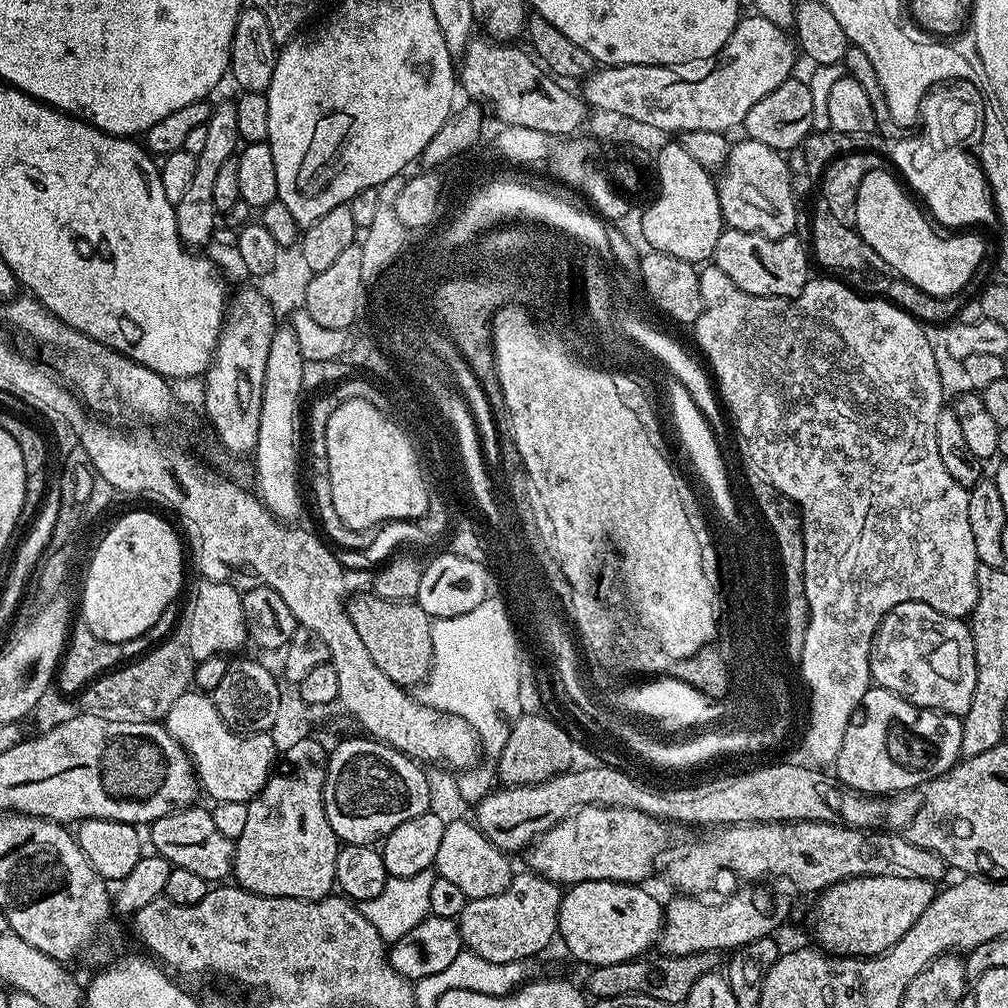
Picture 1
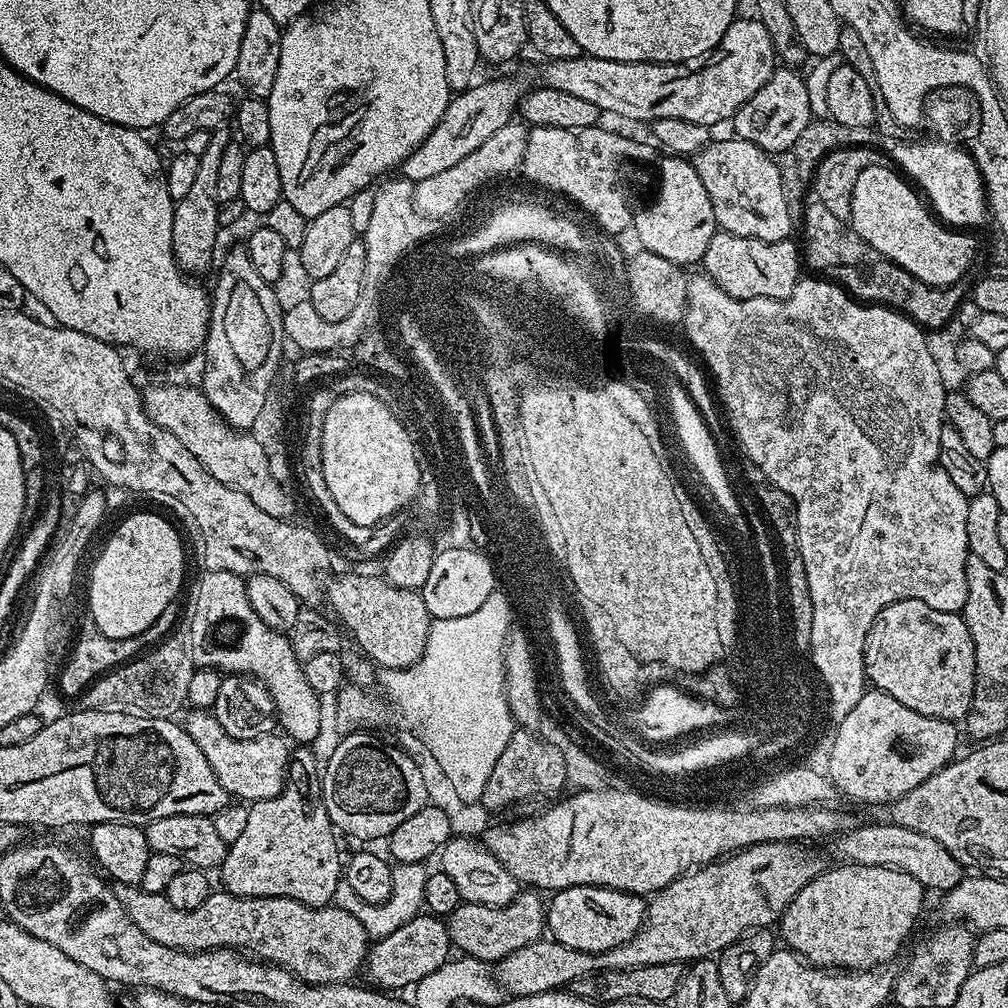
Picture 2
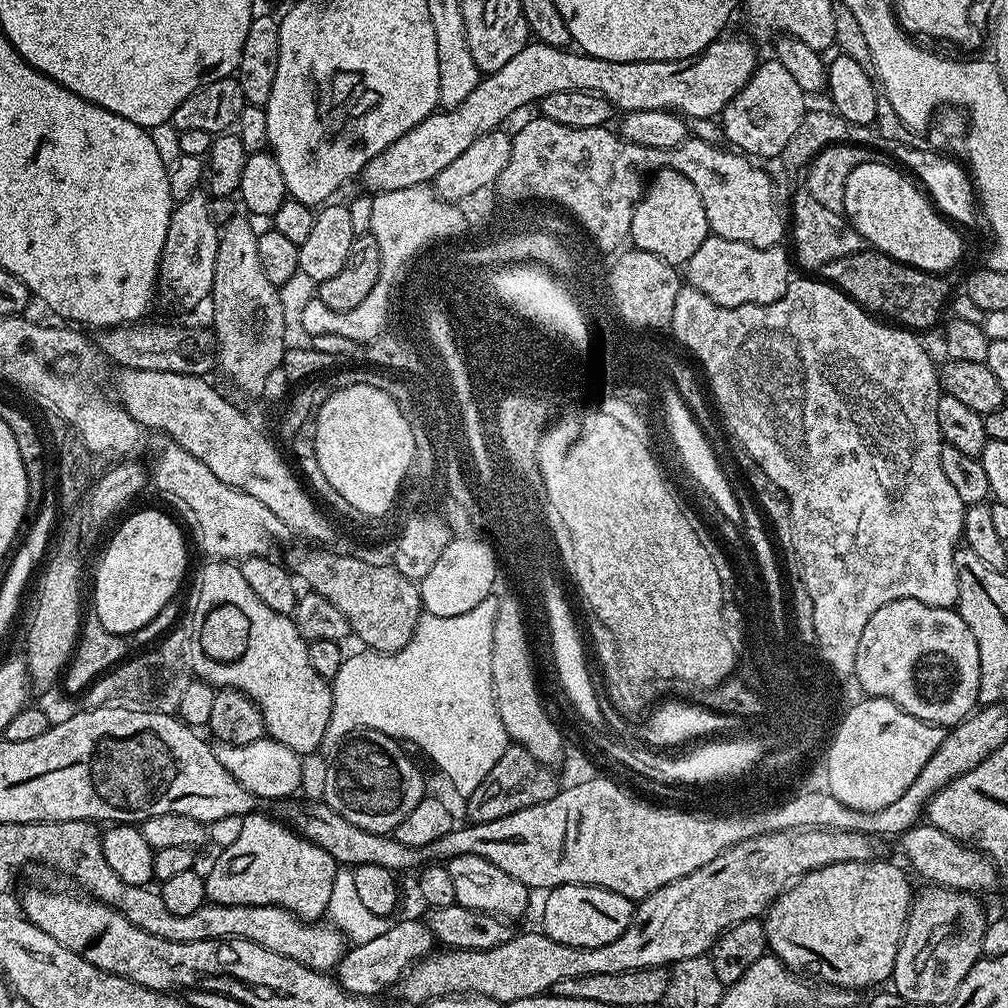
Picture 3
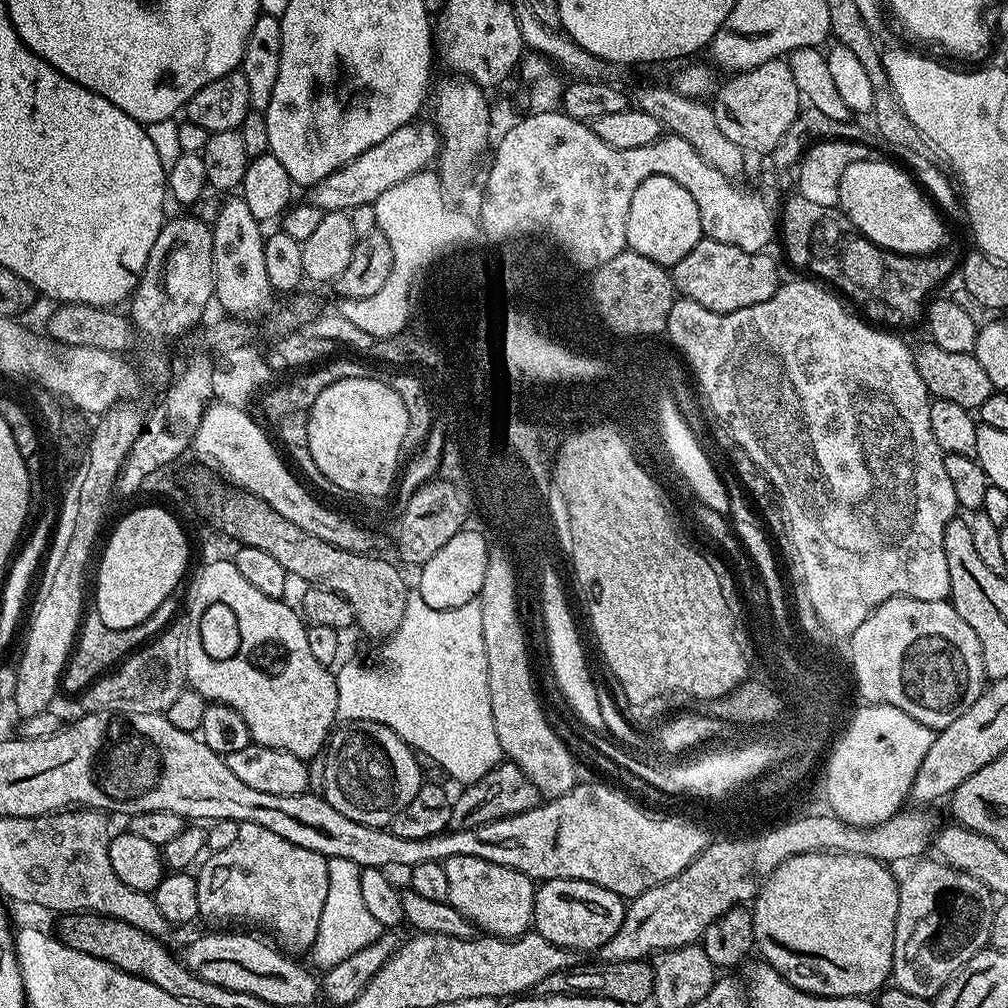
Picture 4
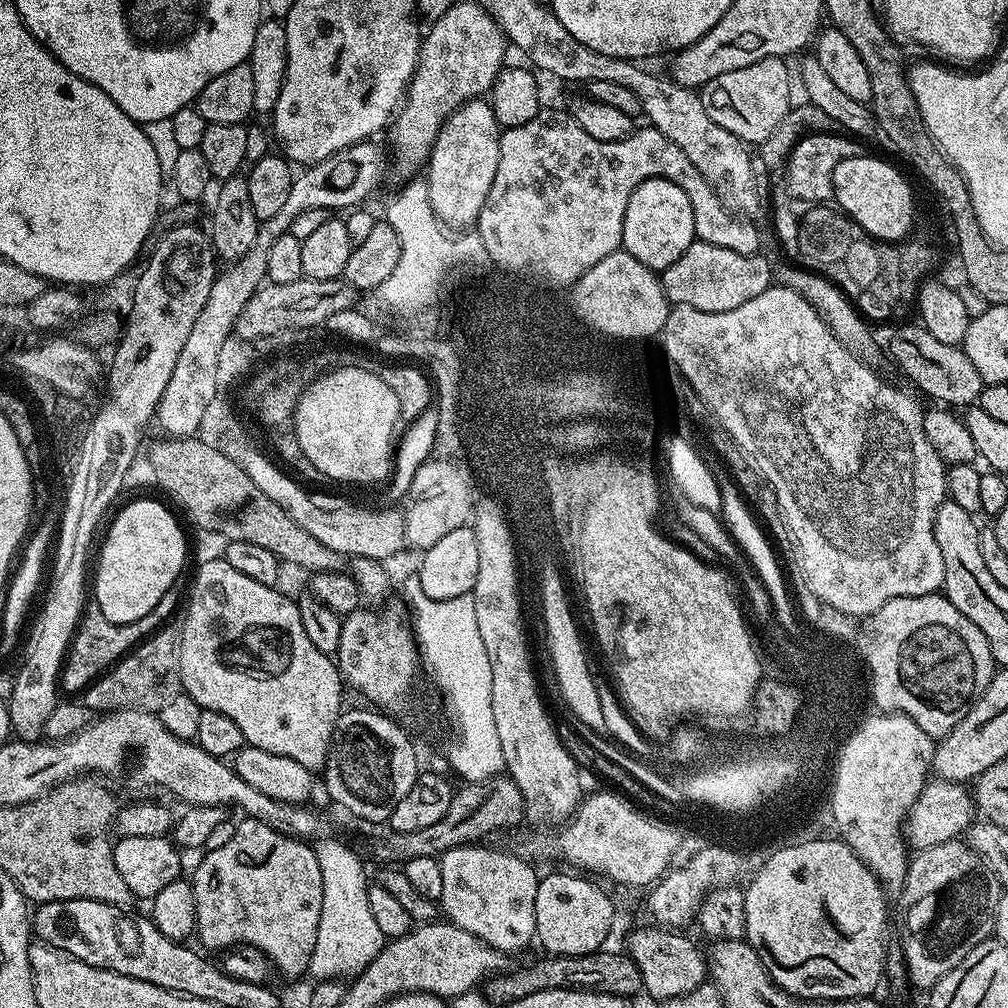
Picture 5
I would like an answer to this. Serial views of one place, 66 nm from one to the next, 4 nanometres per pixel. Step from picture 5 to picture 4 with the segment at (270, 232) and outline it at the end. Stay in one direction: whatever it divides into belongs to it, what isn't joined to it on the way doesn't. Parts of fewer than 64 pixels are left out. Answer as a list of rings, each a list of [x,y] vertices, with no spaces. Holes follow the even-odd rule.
[[[413,122],[394,130],[378,145],[363,151],[358,158],[352,159],[346,166],[313,185],[309,191],[309,203],[316,204],[324,212],[348,212],[354,206],[372,204],[392,186],[427,169],[437,159],[442,141],[433,123],[420,123]]]

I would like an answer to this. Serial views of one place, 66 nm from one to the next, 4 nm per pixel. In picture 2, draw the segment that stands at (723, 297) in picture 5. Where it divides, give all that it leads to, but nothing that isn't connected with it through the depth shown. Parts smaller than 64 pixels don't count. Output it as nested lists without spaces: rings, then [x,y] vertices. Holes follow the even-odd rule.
[[[716,231],[706,246],[702,261],[703,275],[709,276],[730,298],[778,298],[794,294],[794,286],[802,279],[802,252],[797,241],[789,238],[778,242],[762,242],[758,238],[742,238],[738,234]]]

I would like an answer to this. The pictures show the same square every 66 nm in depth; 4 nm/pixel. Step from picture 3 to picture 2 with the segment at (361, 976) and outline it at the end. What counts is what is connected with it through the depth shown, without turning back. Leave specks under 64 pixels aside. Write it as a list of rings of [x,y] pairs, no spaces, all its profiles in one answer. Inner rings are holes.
[[[421,914],[410,918],[406,926],[398,926],[394,934],[386,934],[386,938],[376,940],[369,947],[366,957],[366,973],[373,985],[384,990],[411,989],[426,974],[434,974],[453,955],[452,939],[448,933],[448,925],[439,916]]]

